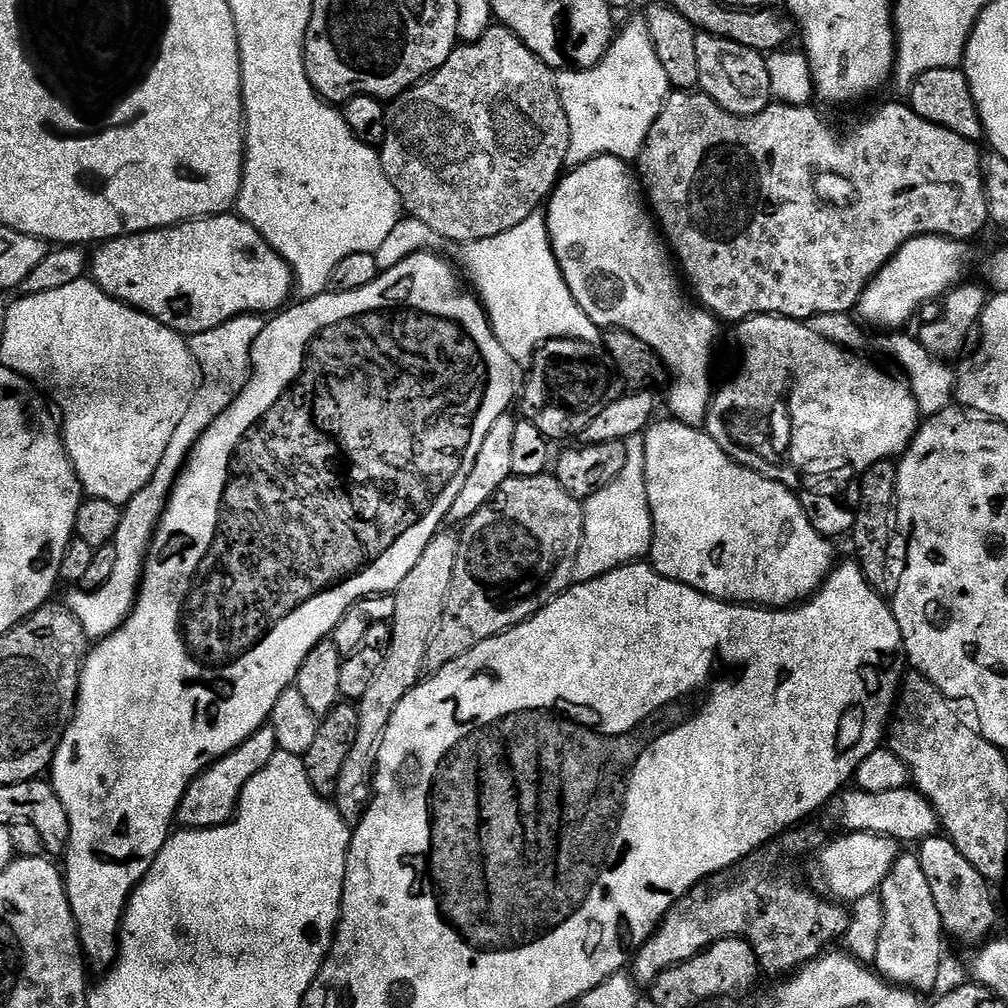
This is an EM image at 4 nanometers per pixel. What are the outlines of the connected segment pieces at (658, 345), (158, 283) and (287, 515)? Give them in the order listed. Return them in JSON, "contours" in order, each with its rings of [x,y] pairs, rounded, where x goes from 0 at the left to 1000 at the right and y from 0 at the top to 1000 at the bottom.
{"contours":[[[[594,155],[588,159],[581,160],[580,163],[572,163],[566,169],[561,170],[556,176],[555,183],[548,188],[548,193],[542,199],[542,217],[544,220],[544,235],[548,241],[548,251],[552,253],[554,264],[562,276],[562,284],[565,284],[565,292],[581,308],[581,312],[589,318],[596,327],[614,327],[629,331],[629,335],[637,335],[641,343],[645,343],[651,350],[654,360],[663,364],[663,369],[667,372],[667,378],[663,381],[663,405],[666,416],[674,417],[676,421],[683,421],[686,425],[694,425],[701,416],[703,399],[706,397],[708,380],[702,374],[702,368],[706,365],[706,344],[710,341],[710,336],[714,333],[715,318],[707,313],[701,306],[695,304],[681,289],[677,281],[676,271],[669,261],[669,255],[657,233],[646,209],[641,201],[641,195],[637,189],[637,184],[629,170],[628,164],[621,159],[614,159],[611,155]]],[[[223,212],[104,238],[90,251],[89,274],[105,292],[189,335],[197,329],[212,327],[234,313],[277,311],[291,297],[290,266],[282,258],[285,257],[272,249],[260,232],[237,212]]],[[[413,250],[409,254],[404,254],[399,260],[395,260],[395,264],[378,270],[371,280],[367,280],[367,284],[359,284],[359,288],[322,289],[322,294],[310,294],[307,298],[300,299],[299,302],[291,301],[289,304],[283,305],[281,309],[271,313],[263,320],[260,331],[256,331],[250,344],[250,368],[246,374],[246,382],[239,387],[233,399],[196,435],[189,450],[187,451],[187,457],[183,459],[183,465],[179,467],[179,473],[175,475],[175,481],[171,483],[171,488],[167,491],[167,501],[164,502],[163,509],[159,511],[159,517],[155,520],[155,528],[151,532],[151,542],[143,556],[143,569],[139,573],[139,586],[135,589],[135,600],[132,601],[131,608],[123,614],[122,621],[116,627],[111,627],[104,635],[98,636],[83,652],[83,664],[79,667],[79,684],[75,689],[75,700],[71,712],[63,724],[63,731],[60,733],[56,750],[52,754],[50,777],[52,784],[58,788],[62,800],[65,800],[65,808],[69,812],[69,835],[65,846],[68,861],[68,865],[65,865],[67,894],[75,912],[79,939],[90,955],[92,952],[95,956],[107,958],[114,953],[119,936],[119,915],[123,911],[127,891],[136,877],[143,874],[143,868],[150,863],[156,847],[161,843],[161,839],[172,824],[175,805],[181,796],[181,788],[185,788],[190,773],[197,766],[208,761],[219,750],[228,748],[236,740],[240,740],[240,736],[244,736],[244,732],[248,732],[256,723],[267,717],[276,692],[284,684],[293,680],[296,665],[300,661],[300,657],[304,657],[304,649],[308,649],[308,645],[312,645],[312,641],[315,641],[320,635],[328,632],[335,617],[339,617],[339,609],[343,609],[343,605],[347,605],[347,601],[351,601],[351,597],[364,591],[392,588],[399,573],[403,573],[403,569],[407,569],[407,565],[411,565],[415,554],[419,554],[419,546],[423,546],[423,542],[430,536],[434,528],[438,527],[439,520],[437,519],[441,519],[446,502],[450,502],[450,494],[454,494],[454,486],[458,486],[458,478],[462,478],[462,470],[466,470],[466,462],[470,462],[470,454],[474,454],[474,446],[478,446],[478,438],[482,436],[482,431],[486,427],[486,419],[490,419],[490,415],[498,415],[507,406],[504,405],[507,401],[509,404],[514,393],[514,377],[512,381],[514,363],[508,358],[506,351],[502,351],[502,347],[498,347],[498,339],[494,339],[494,335],[490,331],[488,320],[484,317],[484,312],[480,309],[476,295],[472,293],[471,289],[462,285],[461,279],[454,273],[453,267],[447,261],[444,263],[440,257],[439,253],[432,250]]]]}

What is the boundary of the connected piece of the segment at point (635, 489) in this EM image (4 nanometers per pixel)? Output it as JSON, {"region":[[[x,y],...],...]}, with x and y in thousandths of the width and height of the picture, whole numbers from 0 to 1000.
{"region":[[[626,433],[619,441],[621,462],[617,462],[617,470],[613,470],[605,482],[597,482],[593,490],[578,497],[579,533],[571,551],[568,576],[580,579],[605,565],[616,563],[618,560],[638,557],[647,547],[647,511],[641,490],[639,434]]]}

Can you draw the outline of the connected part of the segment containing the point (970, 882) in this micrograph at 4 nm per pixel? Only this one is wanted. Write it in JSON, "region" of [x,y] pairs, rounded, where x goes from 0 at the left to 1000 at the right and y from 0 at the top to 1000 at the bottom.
{"region":[[[936,827],[912,834],[911,841],[915,863],[923,878],[923,888],[927,890],[927,899],[931,899],[931,911],[935,911],[938,926],[952,937],[975,938],[985,928],[984,920],[988,917],[985,878],[974,871],[974,867],[970,867],[970,863],[966,863],[954,847],[950,847],[950,839],[946,839],[946,835]]]}

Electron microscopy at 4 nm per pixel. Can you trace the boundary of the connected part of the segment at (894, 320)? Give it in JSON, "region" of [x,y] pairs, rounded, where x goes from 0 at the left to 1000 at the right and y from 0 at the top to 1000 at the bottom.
{"region":[[[908,234],[900,238],[859,284],[851,303],[852,316],[869,325],[896,326],[896,321],[908,314],[916,302],[932,299],[953,281],[956,246],[953,239],[938,234]]]}

